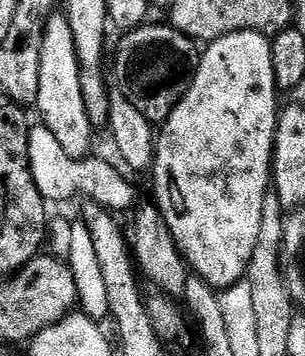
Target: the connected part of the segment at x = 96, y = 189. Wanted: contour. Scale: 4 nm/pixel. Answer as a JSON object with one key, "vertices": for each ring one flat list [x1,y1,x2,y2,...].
{"vertices":[[42,124,30,127,28,158,36,188,48,203,65,202,82,192,83,195,90,196,97,203,94,205,105,210,114,208,115,211,121,212,124,208,134,207,132,186,119,173,113,172,112,166,107,161,100,160,96,154,90,154,84,160,71,159,63,146,56,141,55,134]]}

